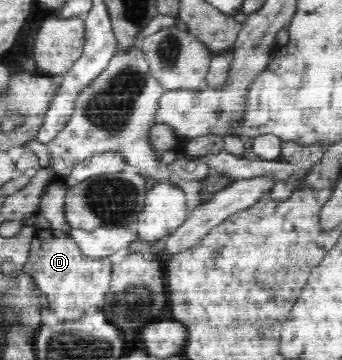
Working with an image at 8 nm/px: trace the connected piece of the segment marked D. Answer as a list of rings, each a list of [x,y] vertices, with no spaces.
[[[42,230],[32,239],[30,256],[23,272],[31,276],[41,290],[45,305],[60,319],[78,320],[86,310],[98,310],[105,304],[110,290],[113,265],[109,256],[90,258],[82,254],[77,242],[68,236],[50,236],[50,230]]]

